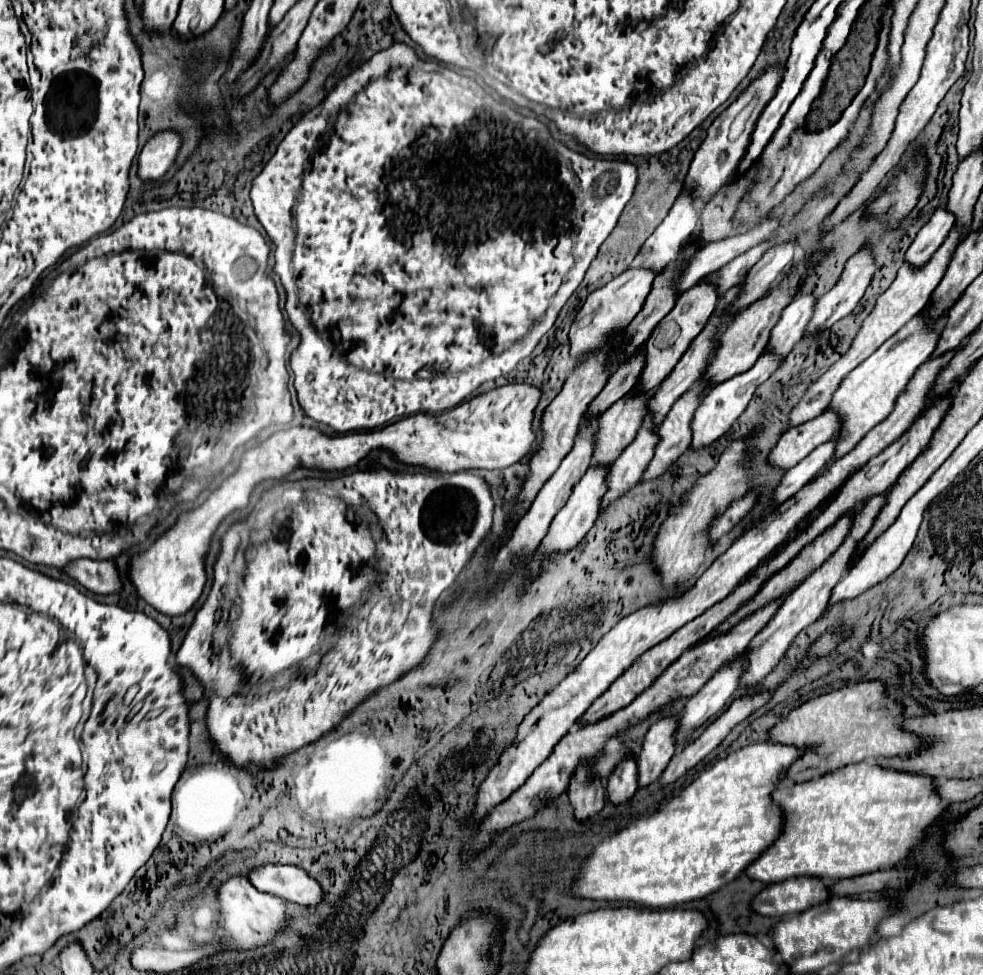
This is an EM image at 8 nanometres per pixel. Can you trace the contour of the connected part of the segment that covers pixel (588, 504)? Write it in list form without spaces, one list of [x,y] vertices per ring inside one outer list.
[[[590,466],[588,468],[588,472],[574,486],[574,490],[572,490],[566,506],[554,516],[554,520],[550,524],[550,530],[548,530],[546,538],[544,538],[538,554],[554,554],[554,552],[570,550],[570,548],[574,548],[586,536],[586,532],[592,528],[592,524],[594,524],[594,520],[598,516],[600,502],[602,502],[602,496],[606,492],[608,472],[610,472],[610,466]]]

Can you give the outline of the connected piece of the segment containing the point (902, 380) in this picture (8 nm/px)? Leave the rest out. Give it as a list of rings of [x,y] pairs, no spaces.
[[[930,308],[918,312],[902,330],[898,330],[890,340],[886,340],[866,362],[854,368],[836,390],[830,406],[836,412],[840,412],[844,420],[844,430],[840,432],[840,436],[844,438],[838,440],[840,444],[836,446],[836,456],[832,458],[832,462],[850,452],[856,446],[856,440],[862,440],[864,434],[870,432],[870,428],[874,428],[892,412],[896,396],[904,392],[916,368],[920,368],[920,364],[924,364],[924,360],[928,360],[936,352],[936,344],[940,340],[940,332],[944,330],[946,316],[930,318],[928,310]]]

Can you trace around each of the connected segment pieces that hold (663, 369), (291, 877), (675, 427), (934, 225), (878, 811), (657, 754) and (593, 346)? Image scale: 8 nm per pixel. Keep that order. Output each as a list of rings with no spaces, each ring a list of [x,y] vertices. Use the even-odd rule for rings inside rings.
[[[706,280],[696,282],[692,288],[688,288],[688,292],[678,296],[672,312],[668,312],[668,316],[664,316],[664,320],[654,328],[654,332],[648,340],[646,368],[638,380],[638,384],[642,388],[654,388],[656,384],[660,384],[664,380],[664,376],[668,376],[668,372],[672,372],[672,368],[676,366],[676,360],[680,360],[680,356],[688,350],[688,344],[704,330],[704,324],[708,322],[708,318],[712,316],[712,312],[716,308],[716,302],[718,302],[716,286],[708,284]]]
[[[268,862],[248,870],[246,878],[254,888],[296,904],[306,906],[312,904],[312,900],[304,900],[304,898],[322,898],[318,882],[298,866]]]
[[[702,380],[700,384],[690,388],[684,396],[680,396],[680,400],[676,400],[672,410],[660,424],[658,430],[660,444],[656,446],[656,454],[642,476],[644,480],[654,480],[656,476],[662,476],[688,448],[688,444],[692,442],[690,422],[694,418],[696,408],[700,406],[700,400],[704,400],[708,390],[710,390],[710,382]]]
[[[946,206],[936,208],[932,218],[928,220],[928,224],[922,226],[916,240],[908,248],[906,260],[916,266],[922,266],[924,262],[928,262],[932,252],[936,252],[936,248],[944,240],[944,236],[948,236],[948,230],[952,228],[954,220],[956,220],[956,216],[952,216],[952,212],[946,210]]]
[[[860,762],[838,768],[836,772],[828,772],[818,780],[778,788],[776,792],[772,792],[772,800],[776,800],[784,808],[784,820],[788,820],[788,824],[784,824],[780,840],[776,840],[776,844],[772,844],[772,848],[768,848],[768,852],[764,852],[760,860],[756,860],[756,864],[748,864],[744,874],[752,880],[772,884],[796,876],[810,876],[834,882],[876,870],[888,870],[904,860],[908,850],[920,838],[924,838],[926,826],[942,816],[944,802],[936,796],[932,782],[932,778],[896,772],[892,768],[882,768],[874,762]]]
[[[662,716],[644,734],[644,742],[640,748],[640,758],[638,758],[640,786],[648,786],[650,782],[658,780],[658,776],[664,772],[670,758],[674,756],[678,748],[674,738],[678,722],[680,722],[680,716]]]
[[[630,268],[588,296],[588,300],[576,314],[576,320],[570,328],[570,342],[572,342],[570,354],[574,362],[578,362],[584,356],[584,352],[592,352],[604,346],[610,340],[612,332],[630,324],[636,312],[640,312],[640,308],[644,306],[652,280],[654,280],[654,272],[648,272],[646,268]]]

